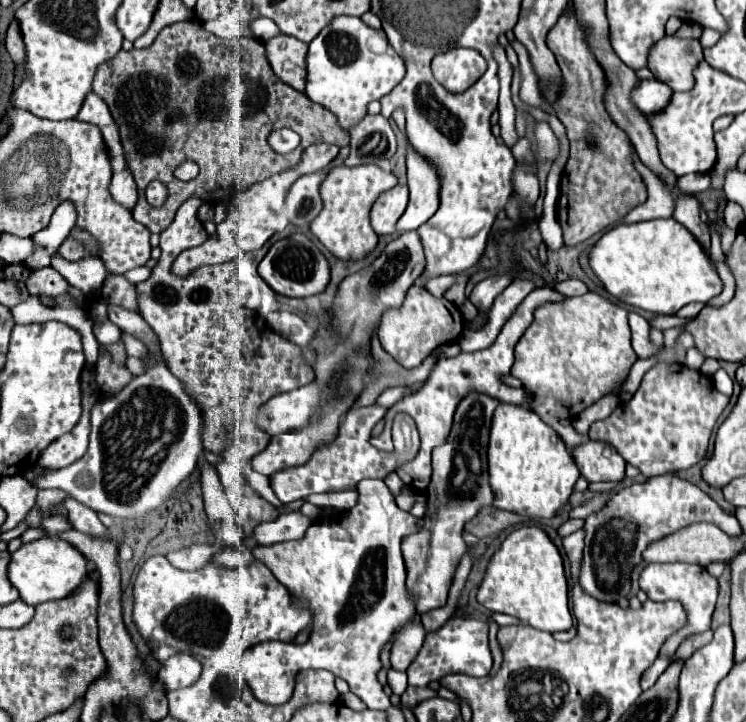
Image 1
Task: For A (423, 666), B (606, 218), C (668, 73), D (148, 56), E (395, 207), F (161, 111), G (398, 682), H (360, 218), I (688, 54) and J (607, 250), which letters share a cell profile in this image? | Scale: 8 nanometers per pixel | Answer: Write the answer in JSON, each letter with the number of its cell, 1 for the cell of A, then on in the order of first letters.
{"A":1,"B":2,"C":3,"D":4,"E":5,"F":4,"G":6,"H":7,"I":3,"J":8}

